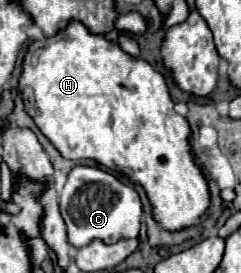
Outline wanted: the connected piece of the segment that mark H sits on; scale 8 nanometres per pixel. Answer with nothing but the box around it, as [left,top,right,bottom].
[22,22,212,232]

